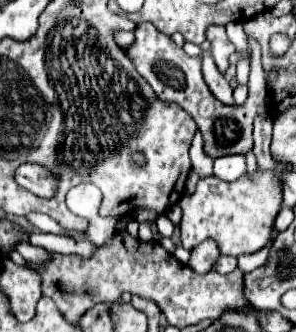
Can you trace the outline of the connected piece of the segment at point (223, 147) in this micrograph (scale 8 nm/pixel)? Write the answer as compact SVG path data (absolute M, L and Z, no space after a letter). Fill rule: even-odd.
M140 23L134 35L136 35L136 43L130 49L126 49L128 57L134 61L136 69L148 79L148 83L154 87L154 93L162 101L178 103L182 109L186 109L192 115L192 119L198 123L198 129L204 137L204 151L210 157L224 157L234 153L246 155L252 149L252 119L268 111L266 85L252 83L248 101L244 105L224 105L210 93L208 85L202 79L200 55L188 57L180 47L172 43L170 37L160 33L152 23Z

